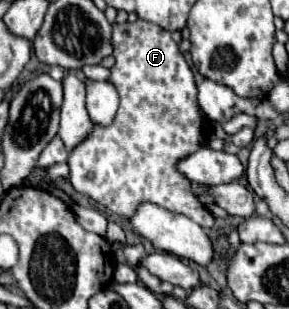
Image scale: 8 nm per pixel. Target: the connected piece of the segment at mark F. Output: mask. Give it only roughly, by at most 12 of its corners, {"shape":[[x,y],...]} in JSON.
{"shape":[[113,25],[109,127],[69,155],[73,187],[131,217],[141,201],[213,215],[175,163],[207,139],[171,33]]}

